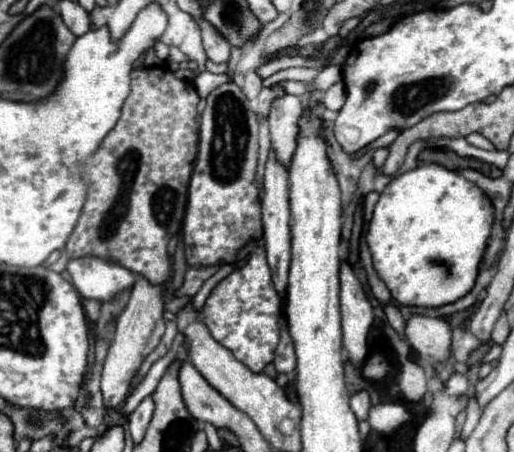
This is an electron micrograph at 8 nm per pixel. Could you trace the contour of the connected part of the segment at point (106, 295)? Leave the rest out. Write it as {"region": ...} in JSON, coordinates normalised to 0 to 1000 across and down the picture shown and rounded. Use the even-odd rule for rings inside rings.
{"region":[[[156,569],[132,577],[132,604],[152,648],[187,666],[214,666],[265,622],[261,604],[253,604],[245,591],[191,569]]]}

